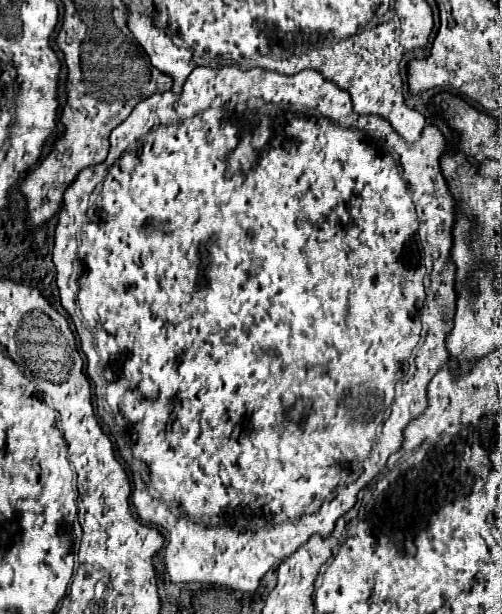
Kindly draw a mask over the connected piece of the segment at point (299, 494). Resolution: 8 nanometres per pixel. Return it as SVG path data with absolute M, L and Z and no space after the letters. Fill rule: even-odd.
M196 67L186 79L180 95L166 91L140 101L128 119L124 119L110 133L110 151L106 161L102 165L84 169L76 177L74 185L70 185L66 191L52 251L60 303L72 317L80 337L80 351L86 355L88 375L96 385L97 414L110 427L110 433L118 445L118 453L126 461L132 477L145 482L136 485L132 493L136 511L144 523L162 527L168 533L162 561L172 583L218 583L248 593L256 591L264 573L272 565L290 557L308 541L310 535L332 533L338 517L342 517L356 503L358 491L366 487L382 471L388 457L400 449L404 427L416 415L420 415L422 409L426 409L426 387L434 373L438 373L438 369L450 357L444 343L450 323L446 317L442 317L442 306L437 301L438 290L443 283L442 275L454 275L454 263L450 259L454 197L450 197L446 181L440 173L440 157L444 151L446 141L434 125L426 125L416 143L406 143L386 119L372 115L360 117L354 113L350 95L332 81L326 81L322 73L314 69L304 69L296 75L282 75L260 67L248 71L238 67ZM338 161L354 161L354 169L342 169ZM70 279L74 279L78 297L74 297Z

